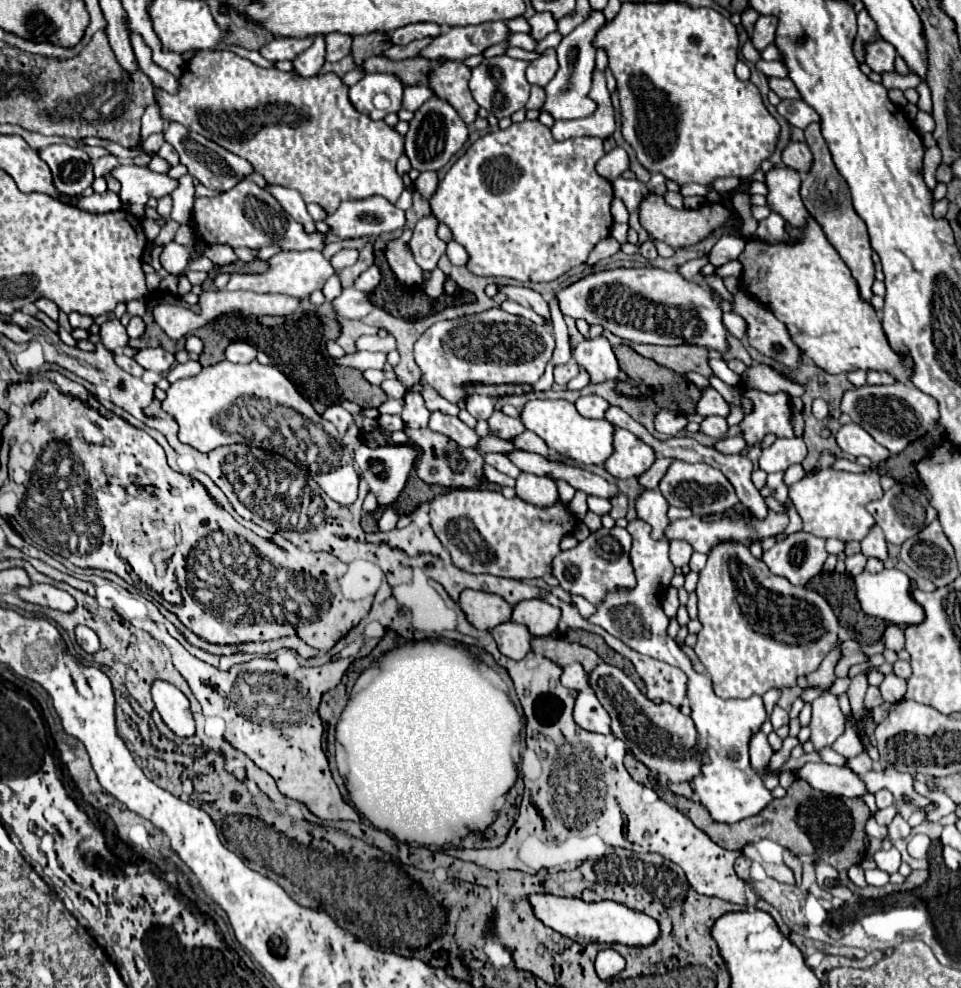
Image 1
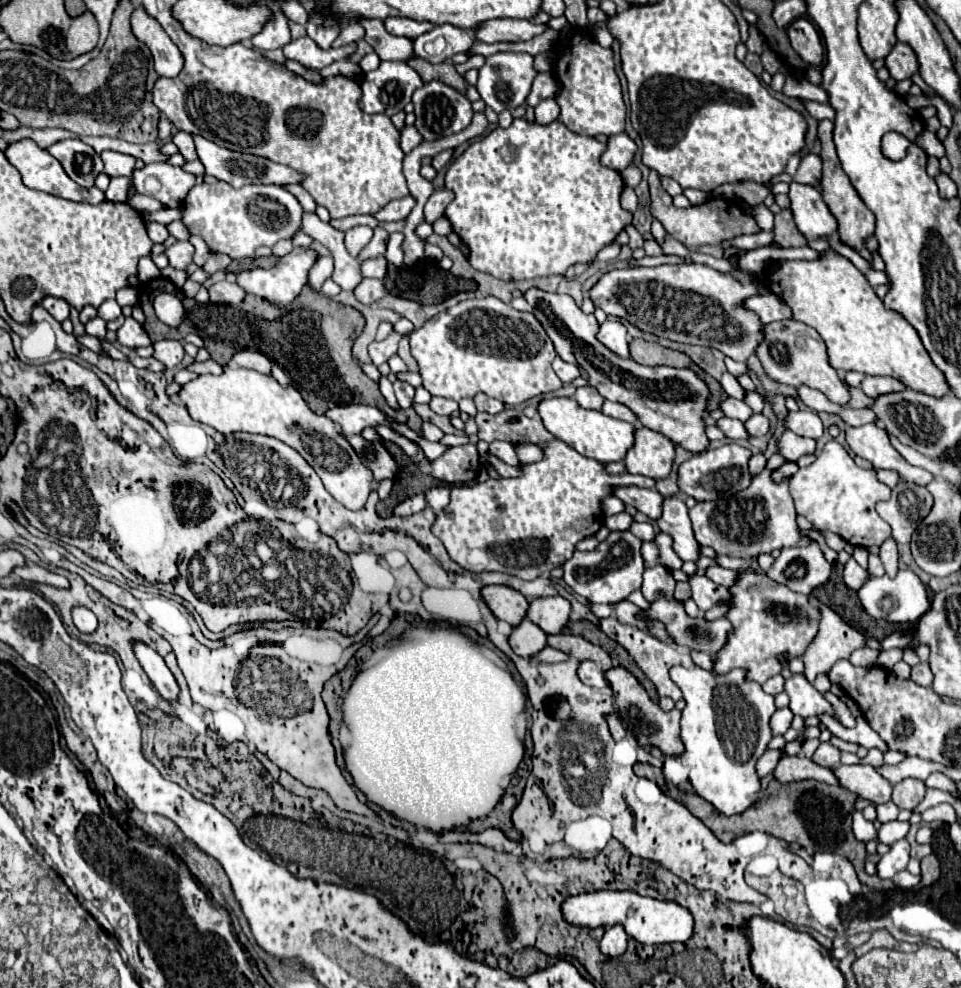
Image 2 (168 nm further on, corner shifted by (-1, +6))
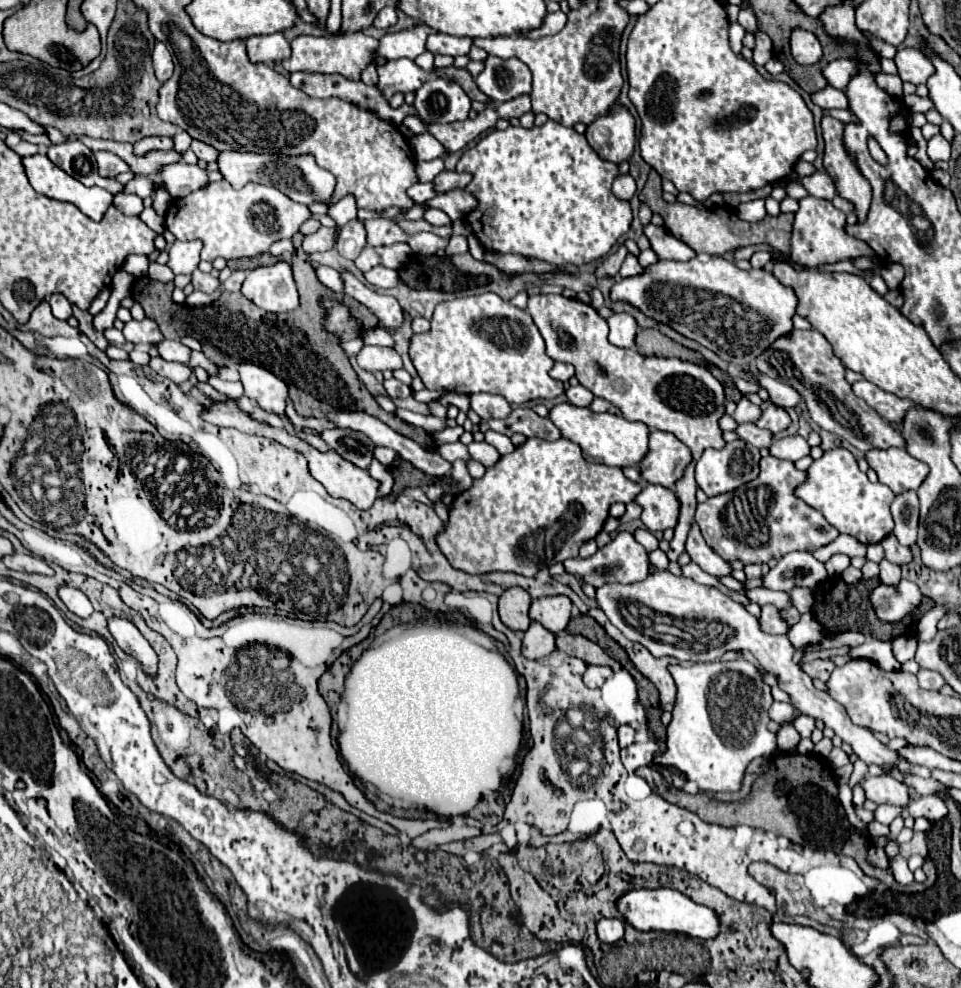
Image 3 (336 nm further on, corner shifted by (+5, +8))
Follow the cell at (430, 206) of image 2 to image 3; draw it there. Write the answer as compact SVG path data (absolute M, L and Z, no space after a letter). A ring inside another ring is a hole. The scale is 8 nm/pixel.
M443 170L433 182L435 182L435 188L439 194L445 194L449 190L455 190L455 188L465 188L469 182L471 182L471 174L469 172L449 172L449 170Z

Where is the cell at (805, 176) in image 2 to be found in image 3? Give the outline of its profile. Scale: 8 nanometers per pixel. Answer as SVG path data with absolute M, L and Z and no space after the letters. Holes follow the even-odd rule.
M815 172L813 176L807 176L807 178L801 178L801 184L809 190L811 196L815 198L821 198L821 200L833 200L837 196L837 190L835 190L835 184L831 180L829 174L825 172Z

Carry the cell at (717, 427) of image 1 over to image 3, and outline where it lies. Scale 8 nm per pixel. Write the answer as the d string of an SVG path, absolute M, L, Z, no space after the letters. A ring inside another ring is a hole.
M741 424L741 426L737 426L735 432L741 436L741 440L747 440L757 448L769 448L773 442L773 432L763 430L755 424Z

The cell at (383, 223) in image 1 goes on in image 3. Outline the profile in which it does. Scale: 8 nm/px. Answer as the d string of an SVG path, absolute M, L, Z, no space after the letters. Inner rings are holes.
M417 182L417 184L413 184L413 186L407 190L407 194L409 194L417 204L421 204L421 202L427 202L427 200L435 198L435 196L437 196L437 190L435 190L435 184L433 184L433 182L429 182L429 184Z

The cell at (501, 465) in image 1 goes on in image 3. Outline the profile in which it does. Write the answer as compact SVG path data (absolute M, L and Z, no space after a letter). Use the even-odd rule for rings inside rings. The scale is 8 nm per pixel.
M487 430L487 432L485 432L485 442L487 442L487 444L491 444L493 448L497 448L497 452L499 452L499 454L509 454L509 452L513 452L513 450L515 450L513 442L511 442L505 434L501 434L501 432Z

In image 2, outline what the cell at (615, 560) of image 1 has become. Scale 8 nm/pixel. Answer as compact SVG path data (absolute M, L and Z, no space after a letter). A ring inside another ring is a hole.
M629 530L609 532L609 536L599 542L591 552L575 552L569 562L563 564L567 586L589 602L619 602L625 600L631 592L641 588L643 582L643 558L641 558L641 540Z

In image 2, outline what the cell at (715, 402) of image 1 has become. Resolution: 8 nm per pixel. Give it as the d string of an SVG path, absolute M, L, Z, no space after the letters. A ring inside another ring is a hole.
M725 398L721 404L719 404L719 410L723 410L725 416L729 418L737 418L741 422L745 422L747 418L751 418L751 408L743 402L743 400L737 400L737 398Z

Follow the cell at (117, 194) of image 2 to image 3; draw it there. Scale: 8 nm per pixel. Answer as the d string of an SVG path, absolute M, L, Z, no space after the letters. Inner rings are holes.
M135 176L131 182L125 184L125 190L123 192L131 192L131 194L137 194L141 198L149 198L155 192L155 184L147 176Z

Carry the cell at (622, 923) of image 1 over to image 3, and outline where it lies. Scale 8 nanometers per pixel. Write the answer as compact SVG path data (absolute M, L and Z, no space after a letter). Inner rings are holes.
M659 888L659 890L633 890L625 894L619 900L619 912L625 916L625 920L637 928L637 930L663 930L663 932L683 932L693 938L717 938L721 930L721 920L715 914L715 910L693 902L679 890L671 888Z

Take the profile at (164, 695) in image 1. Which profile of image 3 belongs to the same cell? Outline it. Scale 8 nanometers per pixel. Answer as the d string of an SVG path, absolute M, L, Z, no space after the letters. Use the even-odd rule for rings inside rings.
M113 618L113 620L109 620L109 630L121 650L125 650L133 658L137 658L149 672L155 670L157 656L151 650L151 646L147 644L147 640L137 632L133 622L129 622L125 618Z

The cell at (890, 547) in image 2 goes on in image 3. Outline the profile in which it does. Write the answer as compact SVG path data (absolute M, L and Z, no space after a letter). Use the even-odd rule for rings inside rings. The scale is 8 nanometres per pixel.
M881 560L881 582L887 586L897 586L901 582L901 566L891 564L889 560Z

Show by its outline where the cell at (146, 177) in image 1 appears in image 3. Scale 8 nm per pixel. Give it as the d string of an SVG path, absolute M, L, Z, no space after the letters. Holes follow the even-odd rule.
M177 162L177 164L169 164L161 170L163 176L163 184L169 190L169 194L173 198L183 198L203 186L209 184L207 180L207 172L199 166L189 166L185 162Z

